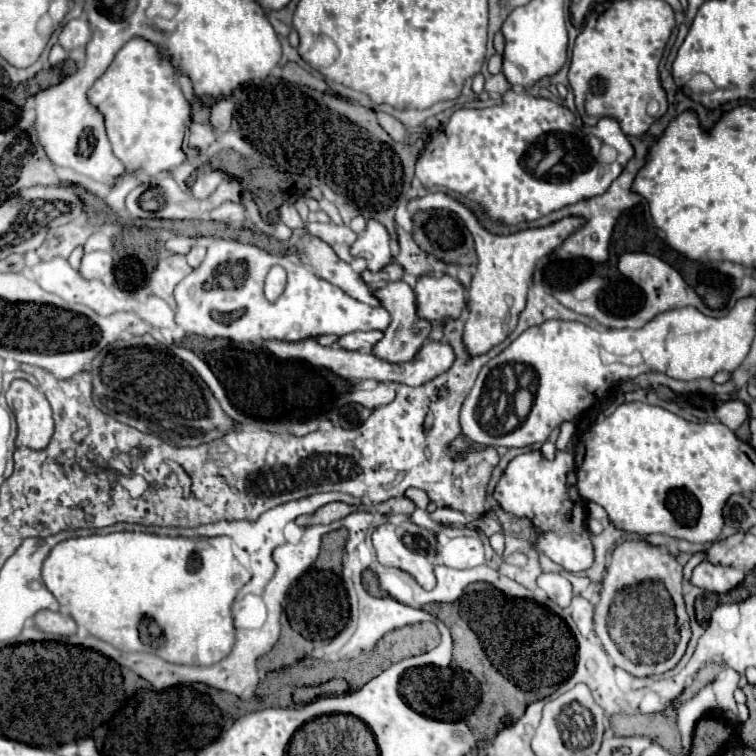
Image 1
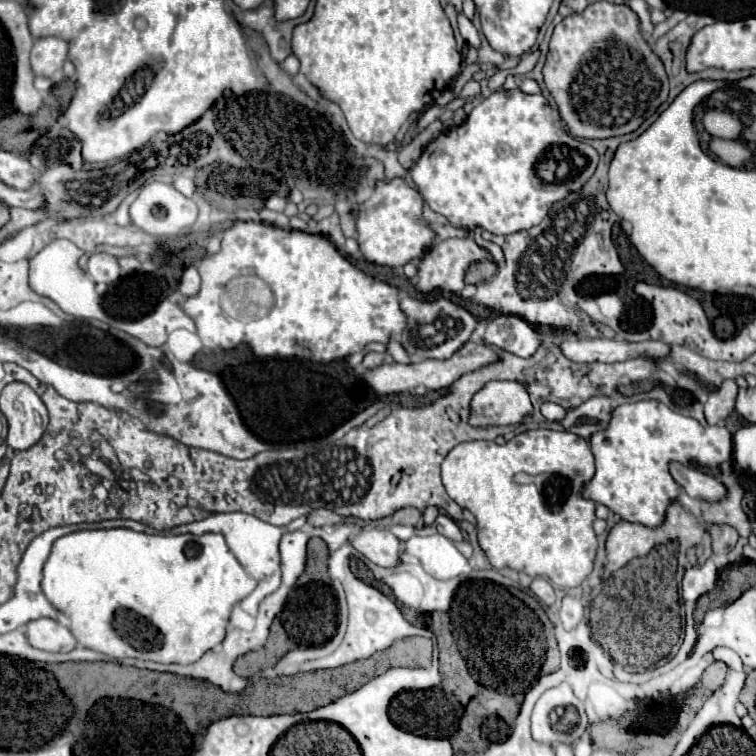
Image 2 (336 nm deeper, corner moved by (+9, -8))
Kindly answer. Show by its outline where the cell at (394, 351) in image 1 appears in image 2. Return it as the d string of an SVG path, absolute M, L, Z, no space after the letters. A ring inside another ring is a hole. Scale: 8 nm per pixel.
M407 294L401 296L401 310L407 318L407 326L399 336L399 344L407 350L413 360L427 360L427 358L449 358L453 352L459 350L463 342L467 342L477 326L477 320L463 310L461 306L439 298L435 302L415 300Z

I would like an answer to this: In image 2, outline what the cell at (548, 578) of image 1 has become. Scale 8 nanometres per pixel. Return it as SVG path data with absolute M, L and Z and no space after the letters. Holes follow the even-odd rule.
M535 578L535 580L531 582L529 590L531 590L539 600L543 600L547 606L551 606L551 604L555 602L555 590L553 590L553 586L551 586L545 578Z

